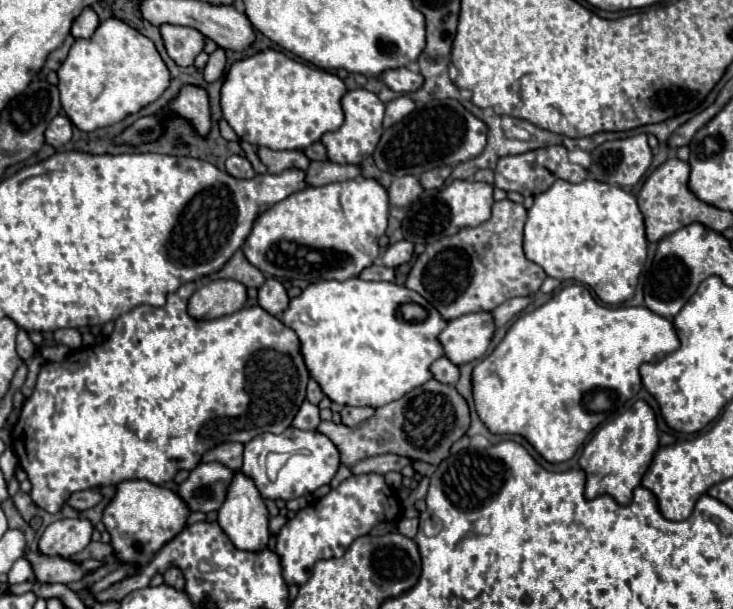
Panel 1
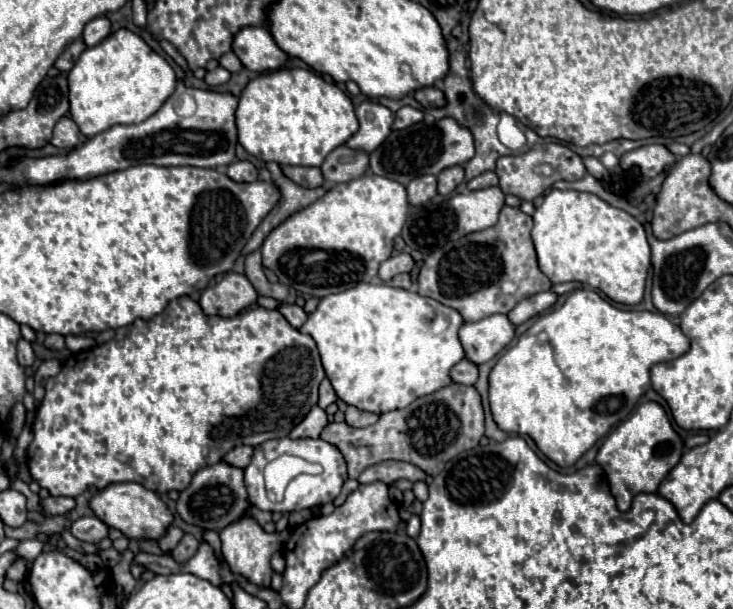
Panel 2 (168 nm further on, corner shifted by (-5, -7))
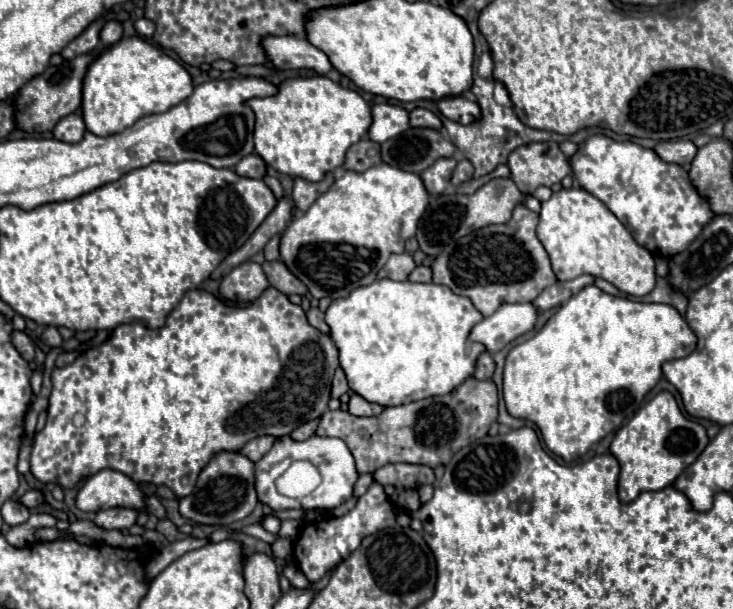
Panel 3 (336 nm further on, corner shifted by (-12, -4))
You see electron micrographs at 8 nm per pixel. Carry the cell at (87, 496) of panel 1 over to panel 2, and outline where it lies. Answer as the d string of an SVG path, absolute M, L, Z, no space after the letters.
M45 497L39 503L49 515L63 515L75 507L75 501L71 497Z

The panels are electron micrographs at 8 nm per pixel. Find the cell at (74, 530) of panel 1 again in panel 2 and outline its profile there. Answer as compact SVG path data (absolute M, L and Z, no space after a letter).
M93 515L93 517L87 517L87 519L77 519L77 521L73 521L71 533L73 533L77 539L81 539L81 541L97 543L97 541L101 541L103 537L109 535L109 527L107 527L101 519L95 519L95 515Z

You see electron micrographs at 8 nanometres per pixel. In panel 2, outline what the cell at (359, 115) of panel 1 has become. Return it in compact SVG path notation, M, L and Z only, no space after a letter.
M363 101L357 107L357 119L359 119L359 131L347 141L347 147L373 153L391 133L393 113L379 103Z

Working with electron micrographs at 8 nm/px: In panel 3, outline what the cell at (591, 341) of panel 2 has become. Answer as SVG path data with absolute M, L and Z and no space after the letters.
M586 286L562 304L540 332L510 350L504 366L504 402L510 416L530 420L540 428L548 450L572 462L590 444L602 440L612 428L616 432L638 412L644 396L660 380L666 360L684 358L694 350L696 336L676 308L642 304L610 296L596 286Z

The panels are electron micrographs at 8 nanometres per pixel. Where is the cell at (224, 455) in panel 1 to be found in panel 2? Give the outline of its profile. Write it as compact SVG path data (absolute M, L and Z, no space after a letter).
M235 447L233 451L229 451L225 455L225 461L229 465L233 465L233 467L245 469L249 465L249 461L251 461L251 455L253 455L253 447Z

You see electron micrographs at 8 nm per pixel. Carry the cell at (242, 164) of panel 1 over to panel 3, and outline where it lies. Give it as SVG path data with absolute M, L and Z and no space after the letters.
M248 154L234 166L234 172L244 178L262 178L266 174L266 164L258 154Z

